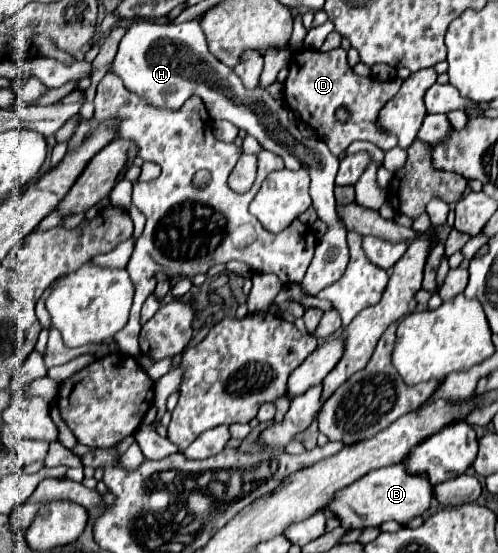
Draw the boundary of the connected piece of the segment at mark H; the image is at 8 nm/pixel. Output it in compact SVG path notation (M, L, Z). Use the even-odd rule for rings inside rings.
M132 22L128 26L126 36L120 42L118 54L112 64L112 72L124 80L128 90L146 98L154 106L166 106L176 110L190 96L198 96L206 104L206 110L212 120L228 120L234 126L246 130L260 142L264 150L278 154L286 162L288 170L308 170L312 204L318 212L318 218L324 220L330 228L316 246L314 260L308 266L308 272L300 282L300 288L306 296L316 296L322 288L334 284L344 274L350 254L346 244L346 230L338 220L334 200L334 178L340 160L328 150L328 146L324 146L322 140L304 138L300 134L298 126L288 118L288 106L284 100L274 100L266 88L244 88L242 80L234 74L234 70L224 66L210 54L200 22Z

